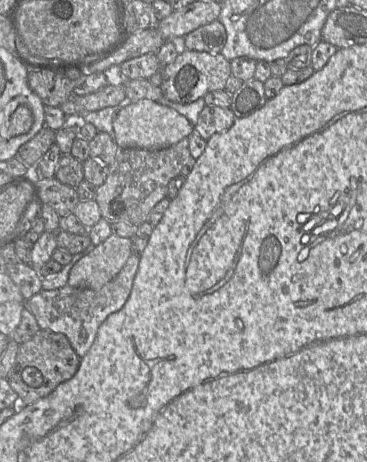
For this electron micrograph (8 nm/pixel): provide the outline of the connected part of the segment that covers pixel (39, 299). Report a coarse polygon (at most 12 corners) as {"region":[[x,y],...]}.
{"region":[[140,256],[100,289],[64,286],[26,300],[40,330],[82,358],[127,302]]}

